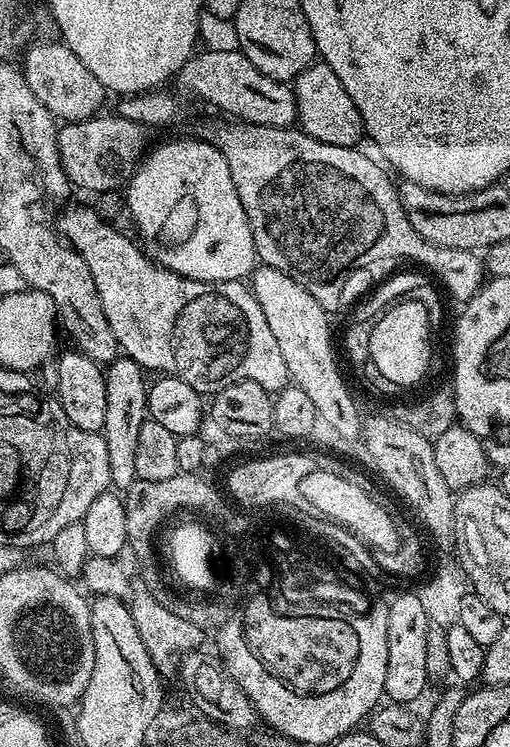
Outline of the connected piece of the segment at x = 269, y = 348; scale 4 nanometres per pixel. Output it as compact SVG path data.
M92 208L66 209L60 216L60 232L72 243L69 244L71 251L80 255L86 262L86 266L90 266L90 278L94 278L96 292L100 295L102 310L106 314L106 322L110 322L110 330L120 344L120 352L134 362L138 362L141 368L147 370L149 373L156 372L152 374L163 374L182 378L182 382L194 386L194 390L201 394L215 394L220 389L230 386L234 382L242 382L243 380L258 382L258 386L262 386L267 392L273 394L279 392L281 388L289 387L290 377L288 367L286 366L286 358L282 358L282 350L278 350L278 341L274 339L270 325L266 322L266 314L262 314L262 306L258 306L256 295L254 295L247 283L238 280L231 280L230 282L206 282L205 280L191 280L185 276L179 276L176 272L171 272L169 268L163 268L161 264L156 263L151 256L146 254L145 249L135 239L132 241L130 237L123 236L114 225L107 224Z

